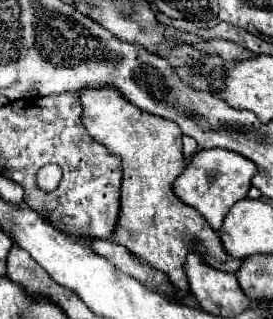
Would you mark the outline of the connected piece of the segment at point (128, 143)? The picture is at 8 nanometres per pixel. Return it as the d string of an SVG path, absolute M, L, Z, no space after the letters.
M114 86L82 88L78 96L82 104L82 124L92 140L104 144L110 154L116 154L122 160L122 206L114 242L168 274L170 282L178 290L178 296L190 292L182 266L186 262L186 252L192 248L198 248L210 266L224 272L238 272L244 260L232 258L224 250L220 236L206 224L202 214L186 206L172 190L172 182L186 168L182 132L178 126L170 120L138 110L138 106L130 104Z

